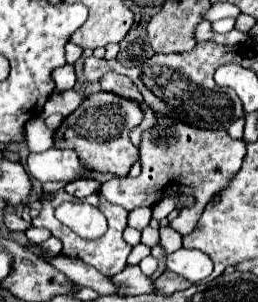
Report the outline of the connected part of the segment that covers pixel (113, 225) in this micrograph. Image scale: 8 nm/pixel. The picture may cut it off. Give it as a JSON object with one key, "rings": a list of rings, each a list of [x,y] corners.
{"rings":[[[63,189],[53,191],[53,193],[51,193],[51,197],[53,197],[53,199],[45,199],[45,201],[41,203],[41,205],[43,205],[43,209],[41,209],[39,217],[37,217],[37,219],[33,219],[33,225],[35,225],[35,227],[41,227],[41,225],[43,225],[43,227],[47,227],[47,229],[51,231],[51,235],[59,237],[59,239],[61,239],[61,243],[63,243],[63,251],[65,251],[67,255],[77,257],[77,259],[81,259],[81,261],[89,263],[91,267],[97,267],[97,271],[101,271],[101,273],[103,273],[103,275],[107,275],[107,277],[117,275],[117,273],[119,273],[119,271],[127,265],[127,257],[133,249],[131,245],[127,245],[127,243],[123,241],[123,229],[127,227],[127,211],[125,211],[123,207],[119,207],[119,205],[113,205],[113,203],[105,201],[101,193],[93,193],[93,195],[85,197],[85,203],[91,203],[91,205],[95,205],[97,209],[101,209],[101,213],[103,213],[103,215],[107,217],[107,221],[109,221],[109,229],[107,229],[107,233],[105,233],[105,235],[101,235],[101,237],[99,237],[99,239],[95,239],[95,241],[87,241],[87,239],[79,239],[79,235],[71,233],[71,229],[69,229],[69,227],[65,227],[61,221],[57,221],[57,219],[55,219],[55,215],[53,215],[53,211],[55,211],[57,203],[63,203],[63,201],[79,201],[79,199],[77,199],[77,197],[73,197],[73,195],[69,195],[69,193],[65,193]]]}

